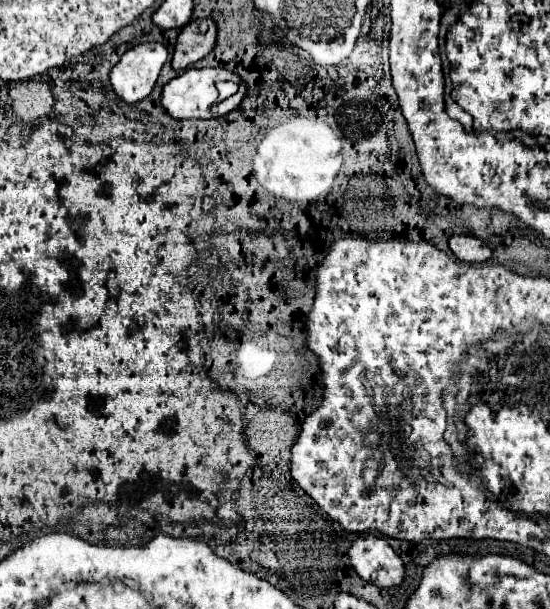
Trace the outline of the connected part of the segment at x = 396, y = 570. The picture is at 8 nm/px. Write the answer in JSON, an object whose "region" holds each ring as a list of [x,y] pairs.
{"region":[[[362,535],[350,547],[350,561],[354,571],[378,587],[400,587],[406,575],[402,559],[376,535]]]}

